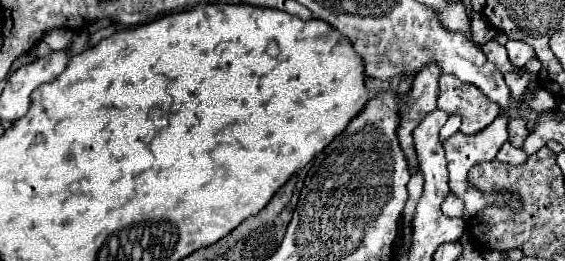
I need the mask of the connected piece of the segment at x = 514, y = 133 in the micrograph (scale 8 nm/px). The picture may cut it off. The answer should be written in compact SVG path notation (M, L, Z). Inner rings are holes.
M515 117L515 119L509 121L509 141L511 141L515 147L521 147L527 135L529 135L527 119L523 119L523 117Z

